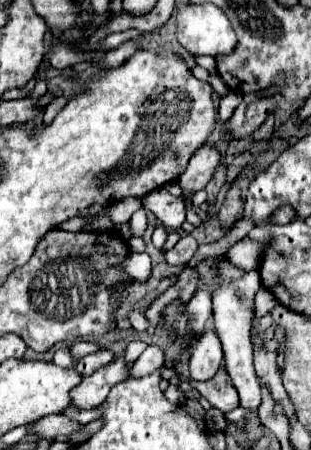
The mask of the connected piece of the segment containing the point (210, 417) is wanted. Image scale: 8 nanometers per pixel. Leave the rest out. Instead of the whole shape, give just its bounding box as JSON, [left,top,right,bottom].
[205,407,227,432]

